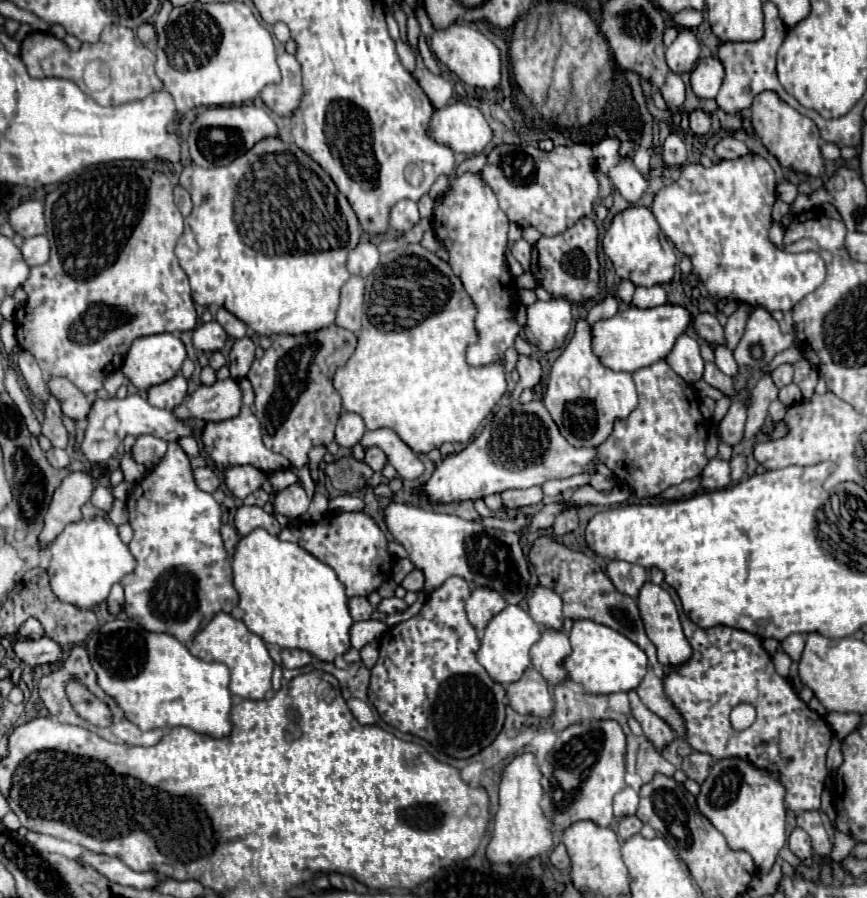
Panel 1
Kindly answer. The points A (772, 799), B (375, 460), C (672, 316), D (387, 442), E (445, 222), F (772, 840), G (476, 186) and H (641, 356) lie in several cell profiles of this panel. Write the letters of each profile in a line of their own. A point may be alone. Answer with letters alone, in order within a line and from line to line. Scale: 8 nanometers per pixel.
A F
B
C H
D
E G

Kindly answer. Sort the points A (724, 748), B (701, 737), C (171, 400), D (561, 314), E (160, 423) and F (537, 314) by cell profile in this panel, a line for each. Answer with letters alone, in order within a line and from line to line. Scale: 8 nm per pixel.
A B
C
D F
E

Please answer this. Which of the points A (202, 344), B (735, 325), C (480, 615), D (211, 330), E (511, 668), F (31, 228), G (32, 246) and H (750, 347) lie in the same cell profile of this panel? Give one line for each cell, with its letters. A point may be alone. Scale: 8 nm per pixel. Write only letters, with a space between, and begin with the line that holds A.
A D
B
C
E
F
G
H

